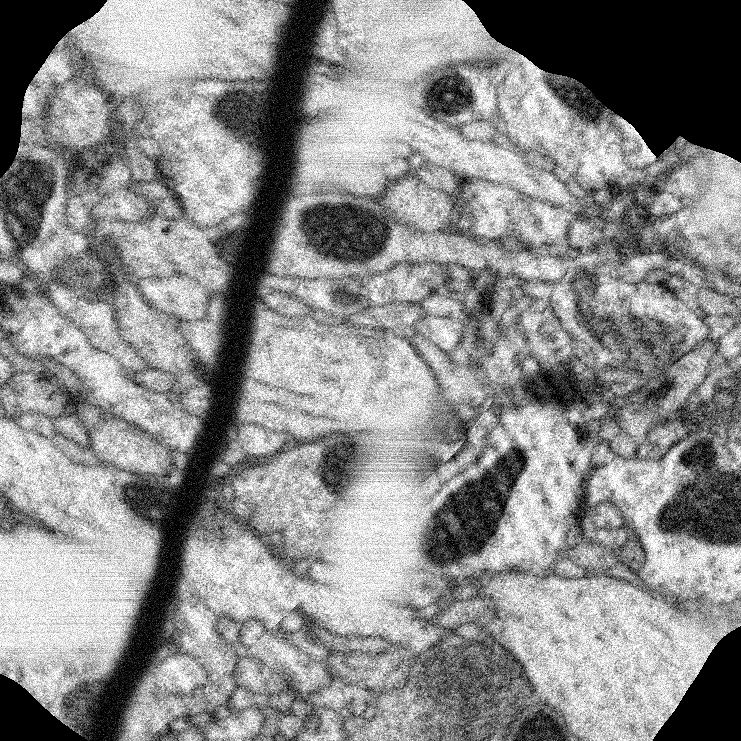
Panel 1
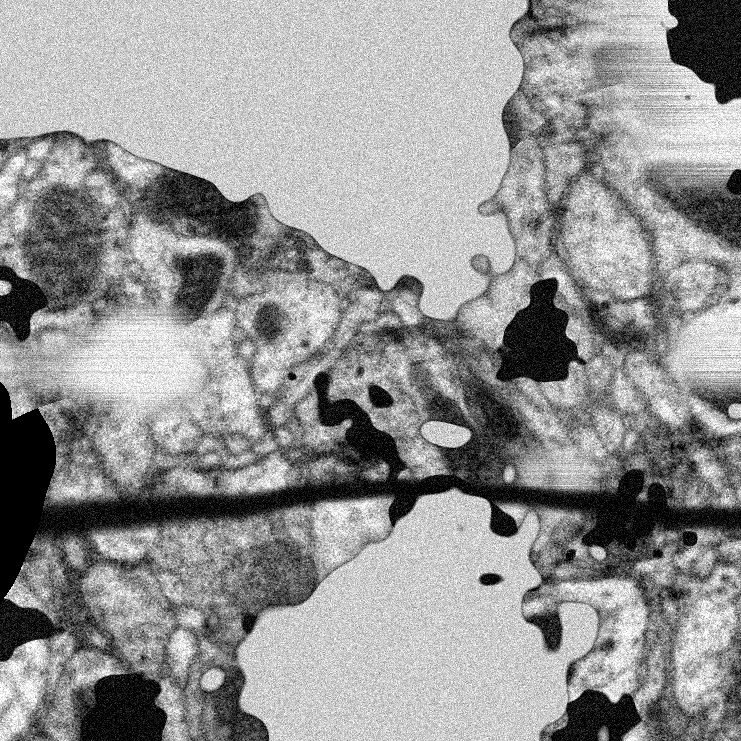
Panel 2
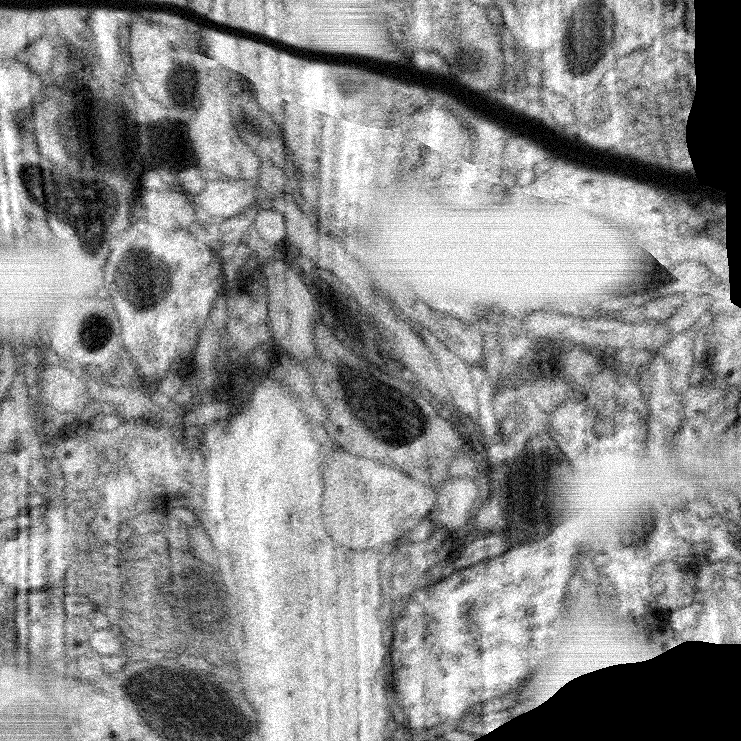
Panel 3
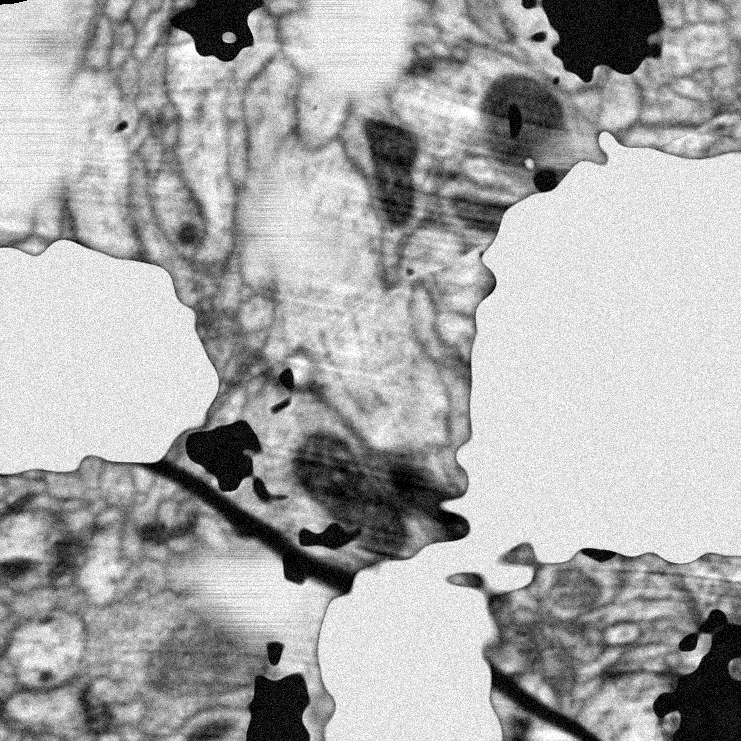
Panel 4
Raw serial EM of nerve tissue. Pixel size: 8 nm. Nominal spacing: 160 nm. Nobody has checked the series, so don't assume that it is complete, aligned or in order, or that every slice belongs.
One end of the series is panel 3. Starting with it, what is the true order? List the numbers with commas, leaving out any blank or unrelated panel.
3, 2, 4, 1

